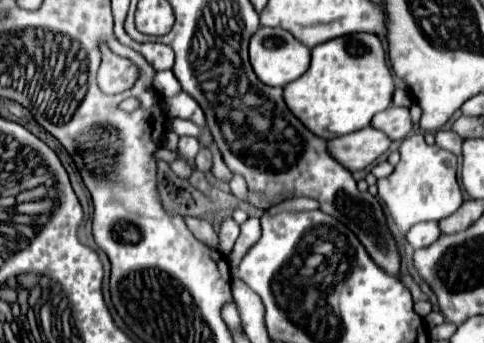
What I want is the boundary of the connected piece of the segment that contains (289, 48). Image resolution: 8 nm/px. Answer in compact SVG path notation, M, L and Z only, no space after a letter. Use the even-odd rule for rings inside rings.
M259 28L251 38L249 56L251 56L251 66L263 84L285 86L297 80L301 74L305 74L305 70L309 68L311 50L299 40L295 40L295 36L291 36L291 32L283 28Z

